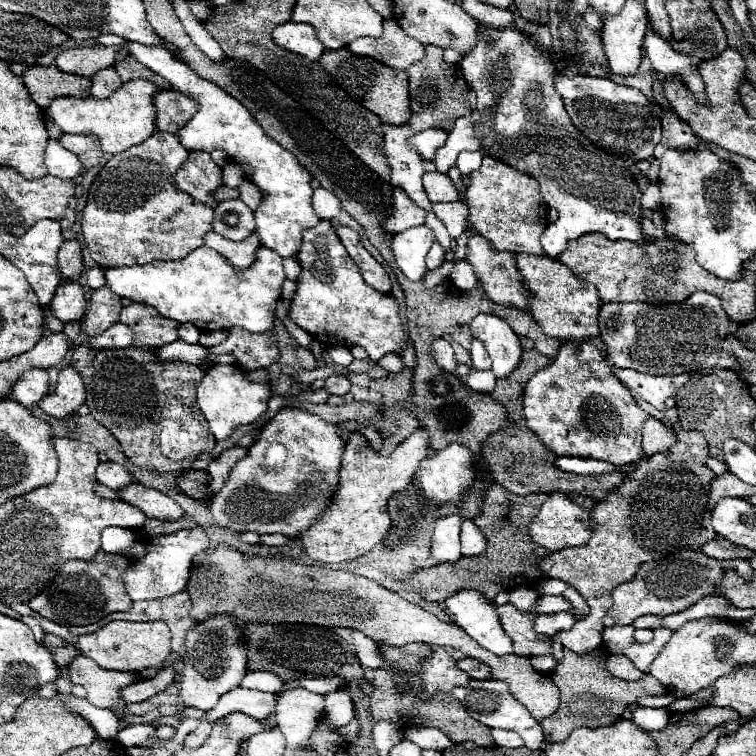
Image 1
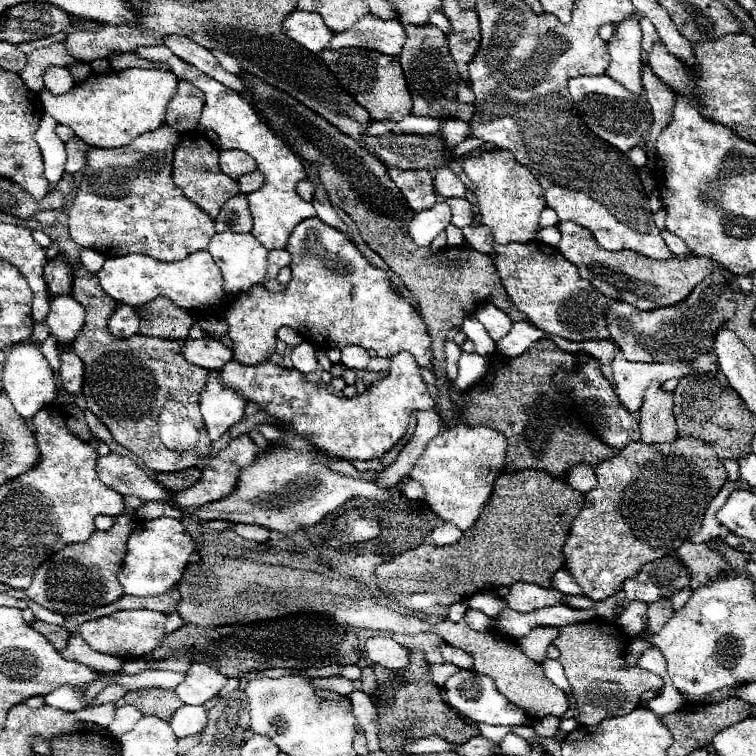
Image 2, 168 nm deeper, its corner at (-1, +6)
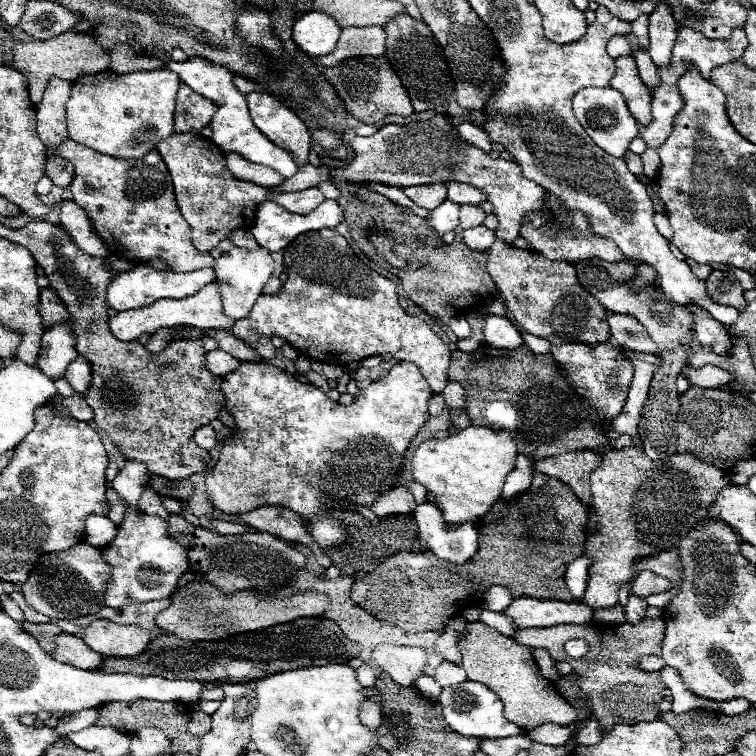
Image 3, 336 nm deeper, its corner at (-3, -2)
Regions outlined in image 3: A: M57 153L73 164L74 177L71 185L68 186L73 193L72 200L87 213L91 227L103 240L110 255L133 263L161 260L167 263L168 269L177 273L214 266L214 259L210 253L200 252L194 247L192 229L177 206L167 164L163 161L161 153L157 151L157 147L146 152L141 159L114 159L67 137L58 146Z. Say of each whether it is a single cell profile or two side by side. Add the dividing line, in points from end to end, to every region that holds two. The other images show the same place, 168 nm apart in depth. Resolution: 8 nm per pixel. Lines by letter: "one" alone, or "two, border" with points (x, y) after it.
A: one

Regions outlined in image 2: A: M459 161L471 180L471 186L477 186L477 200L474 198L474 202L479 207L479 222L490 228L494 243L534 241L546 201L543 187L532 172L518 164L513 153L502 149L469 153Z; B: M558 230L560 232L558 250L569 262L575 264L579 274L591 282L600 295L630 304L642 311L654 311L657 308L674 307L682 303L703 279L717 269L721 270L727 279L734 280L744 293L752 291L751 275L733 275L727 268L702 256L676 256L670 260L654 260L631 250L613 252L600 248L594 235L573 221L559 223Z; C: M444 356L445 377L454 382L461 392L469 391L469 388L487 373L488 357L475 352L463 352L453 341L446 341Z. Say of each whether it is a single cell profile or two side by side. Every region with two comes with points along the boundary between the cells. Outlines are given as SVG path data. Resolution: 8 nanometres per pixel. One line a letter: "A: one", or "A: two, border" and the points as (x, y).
A: one
B: one
C: two, border (462, 351), (457, 361), (457, 377), (454, 382)

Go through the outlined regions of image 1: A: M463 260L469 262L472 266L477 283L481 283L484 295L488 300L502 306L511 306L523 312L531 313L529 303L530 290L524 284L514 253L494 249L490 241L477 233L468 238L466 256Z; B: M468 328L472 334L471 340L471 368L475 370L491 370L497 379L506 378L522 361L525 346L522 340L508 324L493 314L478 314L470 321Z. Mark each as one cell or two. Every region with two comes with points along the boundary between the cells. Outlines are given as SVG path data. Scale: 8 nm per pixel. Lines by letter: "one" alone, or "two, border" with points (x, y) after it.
A: one
B: two, border (472, 339), (477, 339), (486, 349), (491, 361), (491, 369)

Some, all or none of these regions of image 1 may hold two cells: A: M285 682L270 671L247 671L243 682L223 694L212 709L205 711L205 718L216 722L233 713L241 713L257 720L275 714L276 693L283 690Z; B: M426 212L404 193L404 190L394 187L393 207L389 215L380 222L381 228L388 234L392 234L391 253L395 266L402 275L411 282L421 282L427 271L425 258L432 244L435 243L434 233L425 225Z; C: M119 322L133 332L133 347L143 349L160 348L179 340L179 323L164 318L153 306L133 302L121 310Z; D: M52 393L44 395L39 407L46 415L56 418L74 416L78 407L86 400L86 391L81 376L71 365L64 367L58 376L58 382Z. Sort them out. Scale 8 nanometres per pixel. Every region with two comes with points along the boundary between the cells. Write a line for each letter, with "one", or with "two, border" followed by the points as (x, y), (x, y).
A: two, border (239, 686), (257, 689), (275, 693)
B: two, border (424, 225), (409, 227), (392, 235)
C: one
D: one

